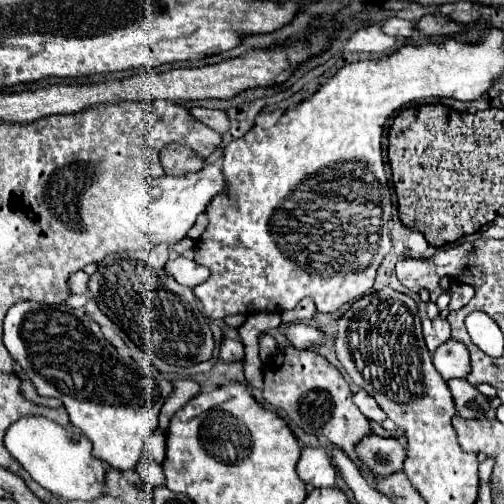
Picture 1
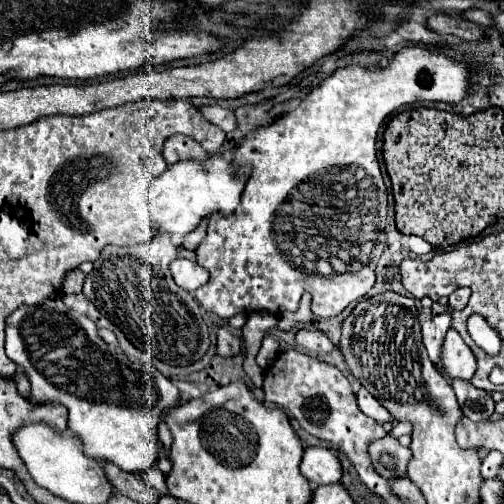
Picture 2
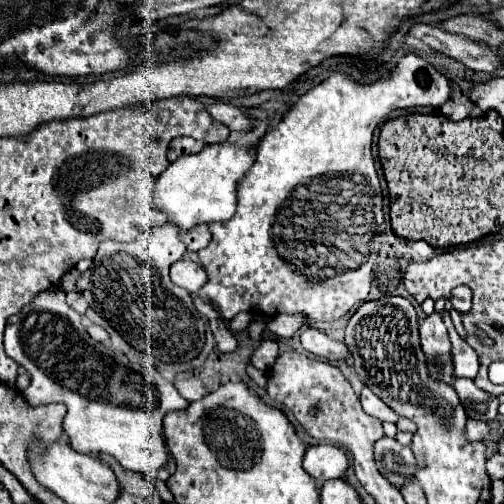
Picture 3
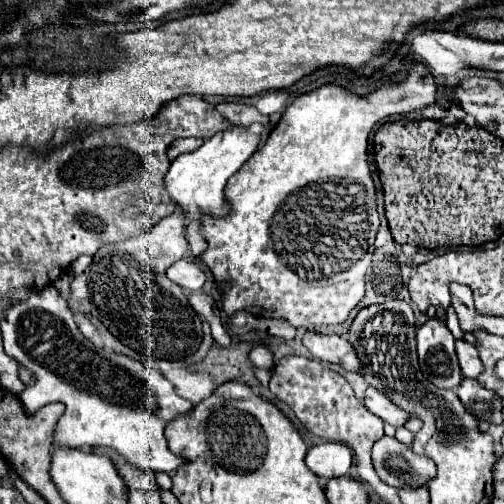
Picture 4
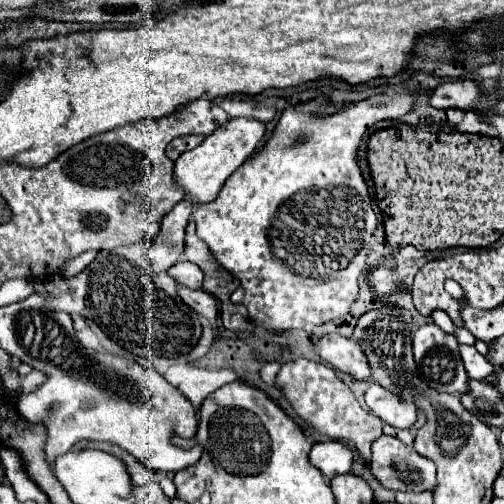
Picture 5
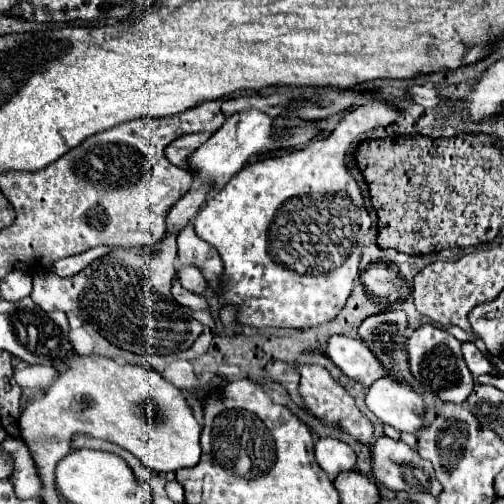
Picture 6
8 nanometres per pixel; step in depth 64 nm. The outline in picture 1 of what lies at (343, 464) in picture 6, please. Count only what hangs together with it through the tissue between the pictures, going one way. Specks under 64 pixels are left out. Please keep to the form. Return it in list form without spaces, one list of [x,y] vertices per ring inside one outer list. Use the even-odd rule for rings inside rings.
[[[304,448],[298,462],[298,476],[310,488],[330,488],[334,486],[336,470],[332,468],[326,450],[322,448]]]

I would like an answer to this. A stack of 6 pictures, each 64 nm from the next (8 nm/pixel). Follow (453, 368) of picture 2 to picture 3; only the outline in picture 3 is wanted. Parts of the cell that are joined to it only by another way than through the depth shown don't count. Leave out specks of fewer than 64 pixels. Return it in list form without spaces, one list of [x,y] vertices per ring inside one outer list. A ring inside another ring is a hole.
[[[443,298],[435,301],[435,311],[443,314],[444,323],[448,329],[448,336],[452,342],[452,364],[454,364],[454,376],[474,378],[478,374],[478,356],[476,352],[462,340],[452,324],[449,312],[445,309],[446,300]]]

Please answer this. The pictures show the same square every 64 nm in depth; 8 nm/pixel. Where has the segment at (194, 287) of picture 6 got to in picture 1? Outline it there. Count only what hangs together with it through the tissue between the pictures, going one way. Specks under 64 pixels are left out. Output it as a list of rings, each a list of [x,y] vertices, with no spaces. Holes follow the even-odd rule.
[[[178,256],[178,258],[174,258],[174,260],[168,260],[166,272],[172,274],[178,284],[184,284],[184,286],[188,286],[188,288],[204,282],[204,280],[208,278],[208,274],[210,274],[208,268],[196,264],[194,260],[188,260],[188,258],[184,258],[184,256]]]

